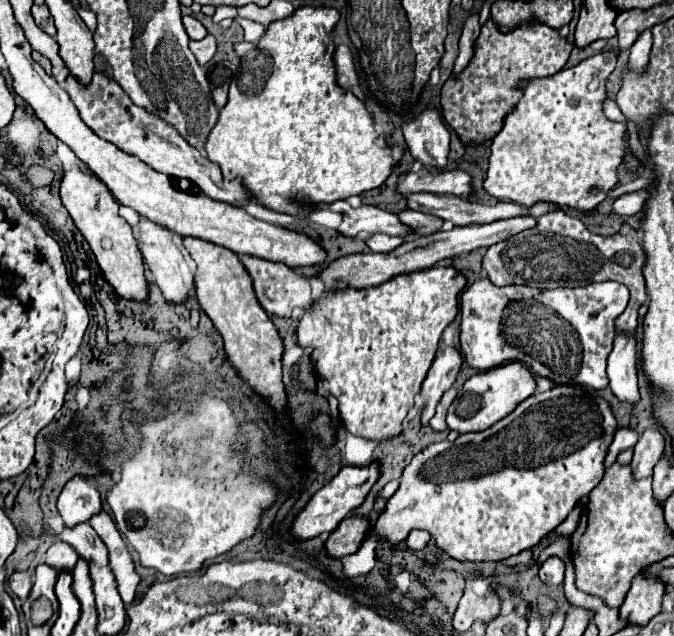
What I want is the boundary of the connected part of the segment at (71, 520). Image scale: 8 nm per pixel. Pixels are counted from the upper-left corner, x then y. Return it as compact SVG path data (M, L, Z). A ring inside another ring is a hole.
M73 477L61 491L57 509L67 527L89 521L93 515L101 513L101 497L95 485L85 477Z

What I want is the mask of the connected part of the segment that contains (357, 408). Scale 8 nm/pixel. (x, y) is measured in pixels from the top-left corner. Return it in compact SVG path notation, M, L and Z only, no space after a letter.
M431 267L393 277L369 289L325 291L305 311L297 327L299 347L313 347L315 369L327 379L329 393L339 401L339 413L349 433L373 441L401 433L401 423L435 359L439 339L459 311L459 293L465 285L467 279L455 267Z

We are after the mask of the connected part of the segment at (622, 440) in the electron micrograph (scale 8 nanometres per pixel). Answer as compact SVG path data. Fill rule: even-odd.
M621 427L621 429L617 429L615 439L613 439L611 447L609 447L609 455L607 455L607 459L605 459L605 467L609 467L611 463L615 463L619 451L633 447L637 441L639 441L639 433L637 433L637 431L629 429L629 427Z

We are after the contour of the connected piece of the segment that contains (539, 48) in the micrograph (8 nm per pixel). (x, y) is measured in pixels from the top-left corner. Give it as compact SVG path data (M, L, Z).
M489 17L481 27L481 35L475 39L469 65L459 75L449 77L441 89L445 121L455 129L463 143L483 143L493 139L503 127L503 117L521 97L515 89L517 81L555 75L565 67L571 49L573 45L561 37L559 31L539 21L521 23L511 31L501 33L497 23Z

